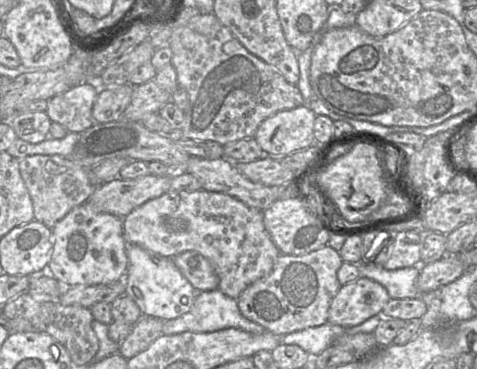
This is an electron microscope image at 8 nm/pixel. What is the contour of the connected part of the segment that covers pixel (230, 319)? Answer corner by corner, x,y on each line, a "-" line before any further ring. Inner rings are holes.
220,290
201,291
191,309
184,315
163,320
162,333
174,335
182,332
210,333
226,328
237,328
251,334
266,330
245,318
239,311
237,299
226,296

